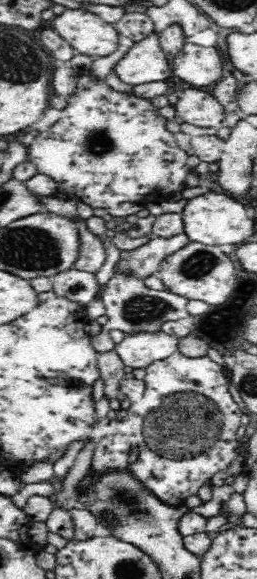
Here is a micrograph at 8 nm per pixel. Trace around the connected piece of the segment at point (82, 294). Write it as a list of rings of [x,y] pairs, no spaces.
[[[74,267],[57,273],[51,278],[53,291],[59,297],[66,297],[85,306],[97,294],[99,284],[94,273],[79,271]]]

